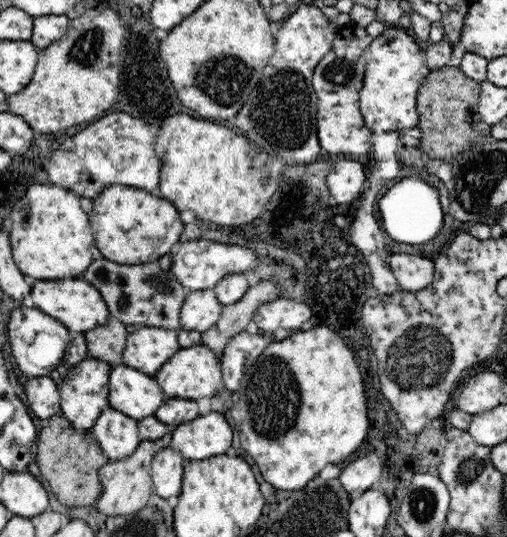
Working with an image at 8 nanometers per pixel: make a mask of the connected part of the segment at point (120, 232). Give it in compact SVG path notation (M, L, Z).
M113 185L101 191L93 199L93 209L89 213L95 243L103 257L121 265L133 265L156 261L165 253L170 253L183 233L183 223L179 221L179 211L167 201L157 199L141 189L126 185Z

